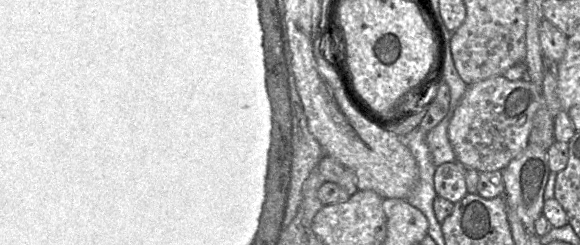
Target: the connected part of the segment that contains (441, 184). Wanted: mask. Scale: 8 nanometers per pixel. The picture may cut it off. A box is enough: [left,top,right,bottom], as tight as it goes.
[434,161,467,204]

